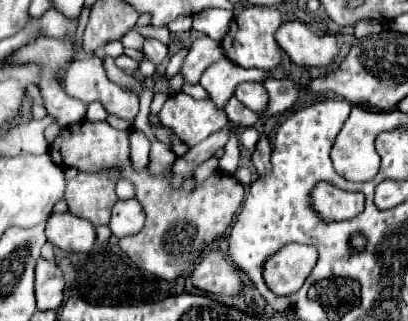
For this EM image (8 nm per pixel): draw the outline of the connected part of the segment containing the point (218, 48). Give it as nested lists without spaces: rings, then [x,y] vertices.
[[[200,37],[188,47],[188,55],[180,67],[180,75],[186,83],[200,83],[200,75],[204,69],[216,61],[224,59],[224,51],[220,41],[214,41],[210,37]]]

